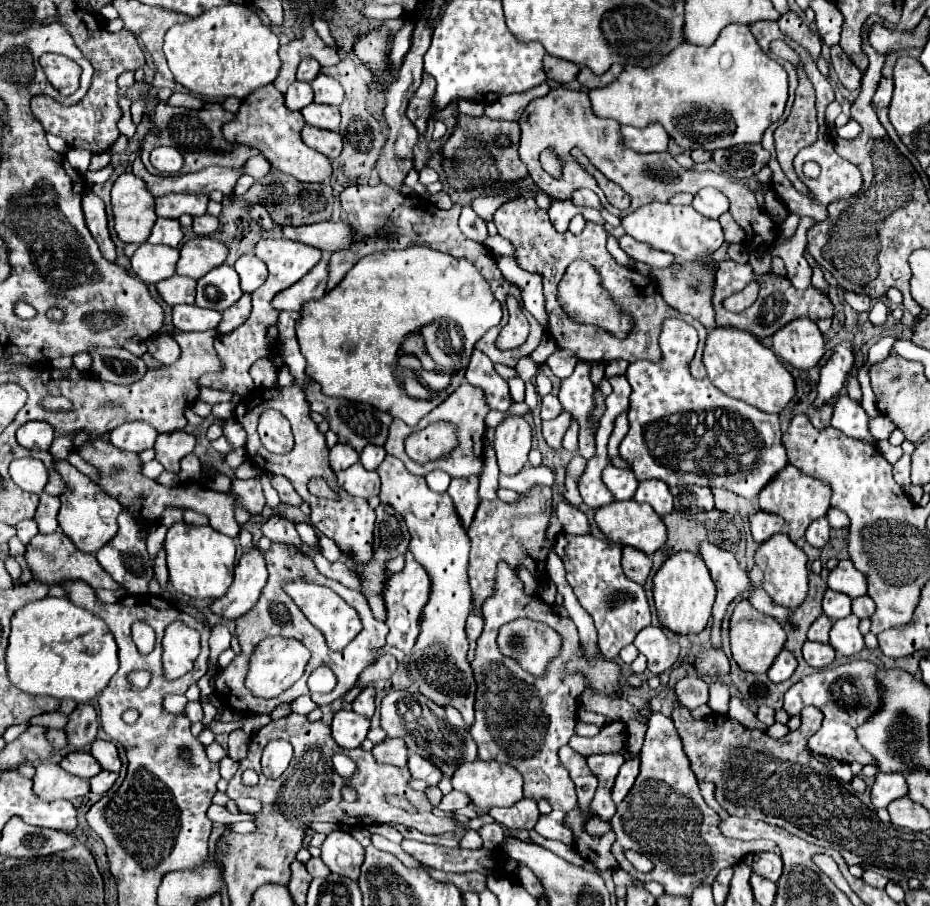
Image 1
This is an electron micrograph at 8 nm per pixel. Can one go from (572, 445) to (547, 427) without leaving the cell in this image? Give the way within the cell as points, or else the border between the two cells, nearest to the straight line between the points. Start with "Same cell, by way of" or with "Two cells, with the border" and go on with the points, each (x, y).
Two cells, with the border (561, 449), (564, 434), (568, 431), (571, 421), (575, 419)

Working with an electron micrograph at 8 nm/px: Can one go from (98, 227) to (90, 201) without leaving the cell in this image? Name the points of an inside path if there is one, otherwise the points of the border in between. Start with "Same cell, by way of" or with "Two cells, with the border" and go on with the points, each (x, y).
Same cell, by way of (100, 214)

